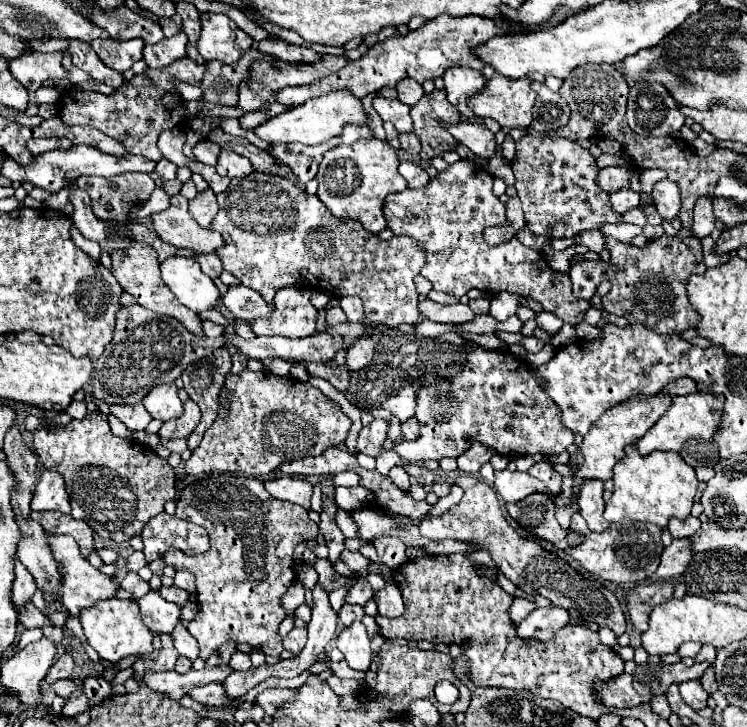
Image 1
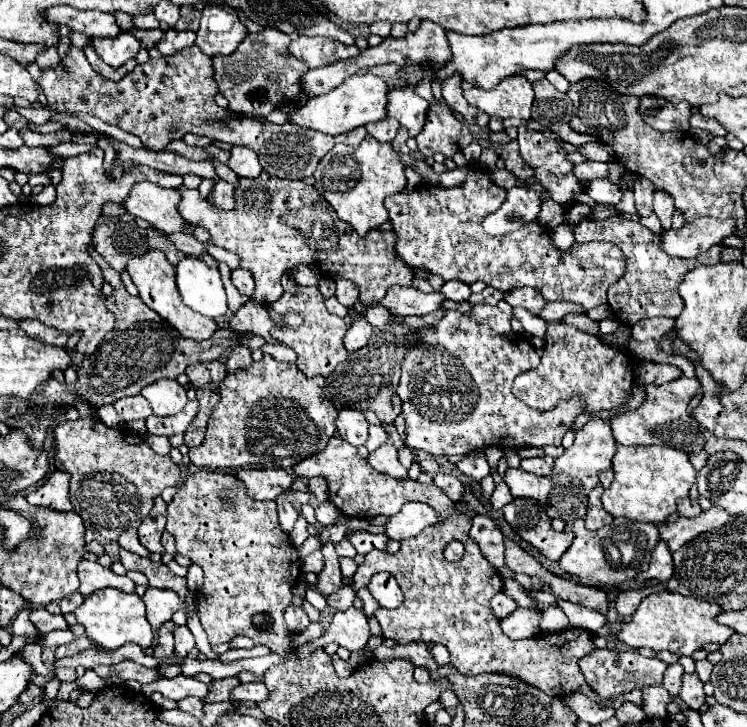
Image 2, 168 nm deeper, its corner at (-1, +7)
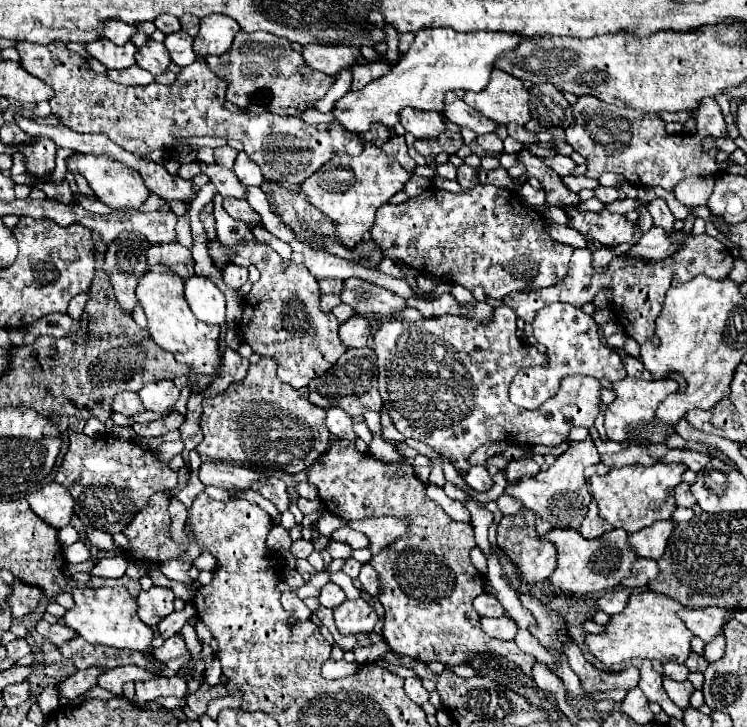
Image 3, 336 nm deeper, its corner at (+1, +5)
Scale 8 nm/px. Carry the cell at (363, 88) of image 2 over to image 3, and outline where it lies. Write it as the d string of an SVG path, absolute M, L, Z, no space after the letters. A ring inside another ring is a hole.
M422 29L416 33L410 49L380 79L368 83L360 91L348 91L336 105L334 117L352 133L364 133L374 123L394 127L400 111L406 107L418 111L442 111L448 91L482 91L490 81L494 59L520 43L520 35L506 33L458 33L454 29Z

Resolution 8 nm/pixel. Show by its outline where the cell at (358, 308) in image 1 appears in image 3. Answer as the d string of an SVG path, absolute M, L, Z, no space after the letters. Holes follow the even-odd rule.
M318 279L318 287L322 293L334 293L340 295L342 291L342 279Z

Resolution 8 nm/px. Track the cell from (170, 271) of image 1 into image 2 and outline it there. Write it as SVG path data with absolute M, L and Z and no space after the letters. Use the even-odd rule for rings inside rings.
M184 257L176 265L176 285L182 301L212 319L226 313L226 291L220 279L220 271L208 267L196 257Z

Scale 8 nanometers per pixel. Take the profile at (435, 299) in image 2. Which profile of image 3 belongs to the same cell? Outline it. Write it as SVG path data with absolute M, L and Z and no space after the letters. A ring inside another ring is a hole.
M346 279L340 299L360 315L376 313L382 317L396 317L406 307L406 299L362 279Z

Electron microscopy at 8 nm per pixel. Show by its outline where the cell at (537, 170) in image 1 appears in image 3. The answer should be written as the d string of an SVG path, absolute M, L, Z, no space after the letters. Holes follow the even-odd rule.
M508 123L506 125L506 129L508 129L508 135L512 137L512 139L516 139L516 141L520 141L522 145L534 145L536 143L536 135L534 133L530 133L526 127L522 127L522 125L516 125L516 123Z

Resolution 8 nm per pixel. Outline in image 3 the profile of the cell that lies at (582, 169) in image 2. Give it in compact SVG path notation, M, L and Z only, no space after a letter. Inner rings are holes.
M564 155L544 157L544 163L546 163L552 171L558 171L558 175L570 175L570 171L576 167L576 163L574 163L570 157L564 157Z

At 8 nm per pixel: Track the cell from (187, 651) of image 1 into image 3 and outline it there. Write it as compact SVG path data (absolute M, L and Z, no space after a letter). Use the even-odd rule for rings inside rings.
M176 635L170 637L170 639L166 639L162 647L150 649L150 655L152 655L156 661L162 661L162 663L166 663L166 661L170 661L170 659L182 655L182 653L186 653L186 643L184 643L182 637L176 637Z

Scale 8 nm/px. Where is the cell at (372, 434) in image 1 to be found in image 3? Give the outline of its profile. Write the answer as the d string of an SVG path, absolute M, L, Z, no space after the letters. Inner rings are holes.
M338 407L326 409L324 425L338 439L350 439L350 441L356 439L354 431L352 431L352 419L350 419L350 415L346 415L344 411L338 411Z

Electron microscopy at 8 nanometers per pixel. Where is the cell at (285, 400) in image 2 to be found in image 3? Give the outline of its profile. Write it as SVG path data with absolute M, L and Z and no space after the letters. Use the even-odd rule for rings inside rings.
M260 359L256 365L250 365L248 375L240 383L232 383L224 393L216 395L214 399L204 399L200 417L204 441L196 447L200 457L214 461L234 461L258 473L286 471L290 475L296 475L308 471L310 465L326 453L330 431L322 427L324 409L308 403L308 389L294 391L292 387L286 387L286 383L276 377L276 369L278 367L274 367L274 359Z

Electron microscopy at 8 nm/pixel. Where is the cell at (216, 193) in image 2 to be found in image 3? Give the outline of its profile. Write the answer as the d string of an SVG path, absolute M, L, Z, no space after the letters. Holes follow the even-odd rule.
M224 199L224 211L234 219L242 219L244 223L262 223L262 217L246 201L240 199Z

